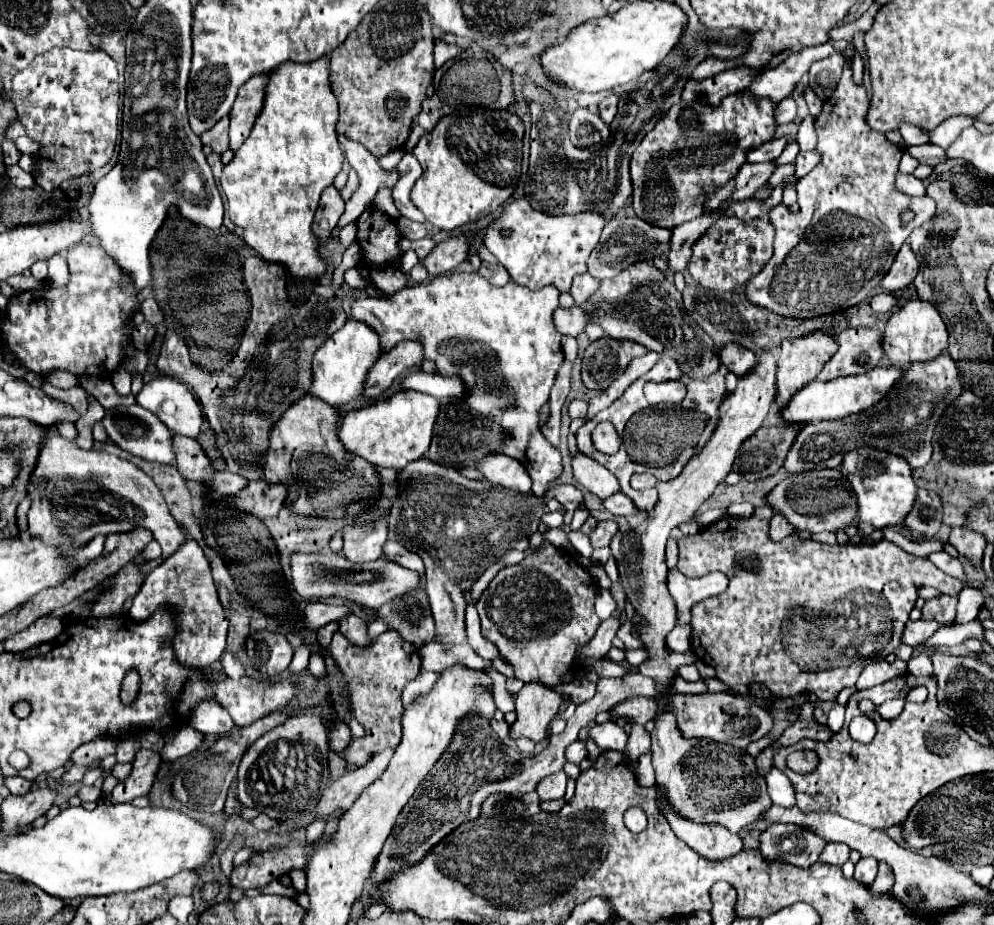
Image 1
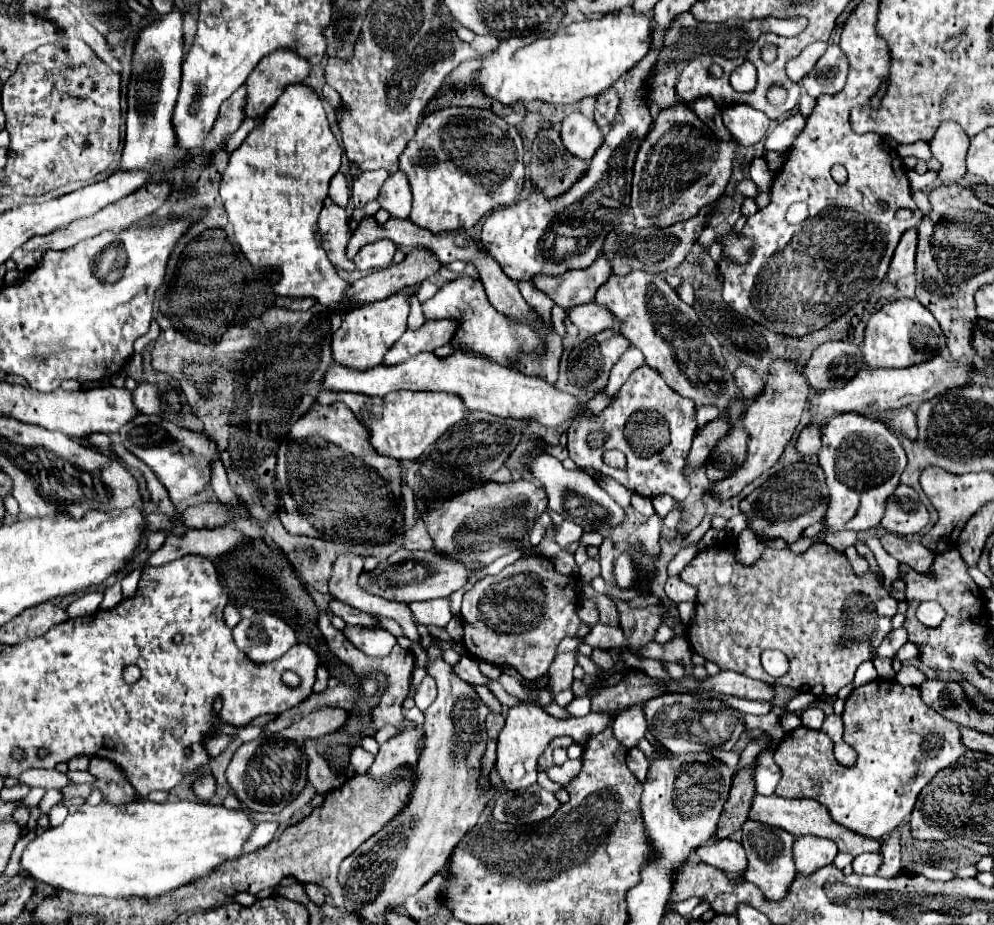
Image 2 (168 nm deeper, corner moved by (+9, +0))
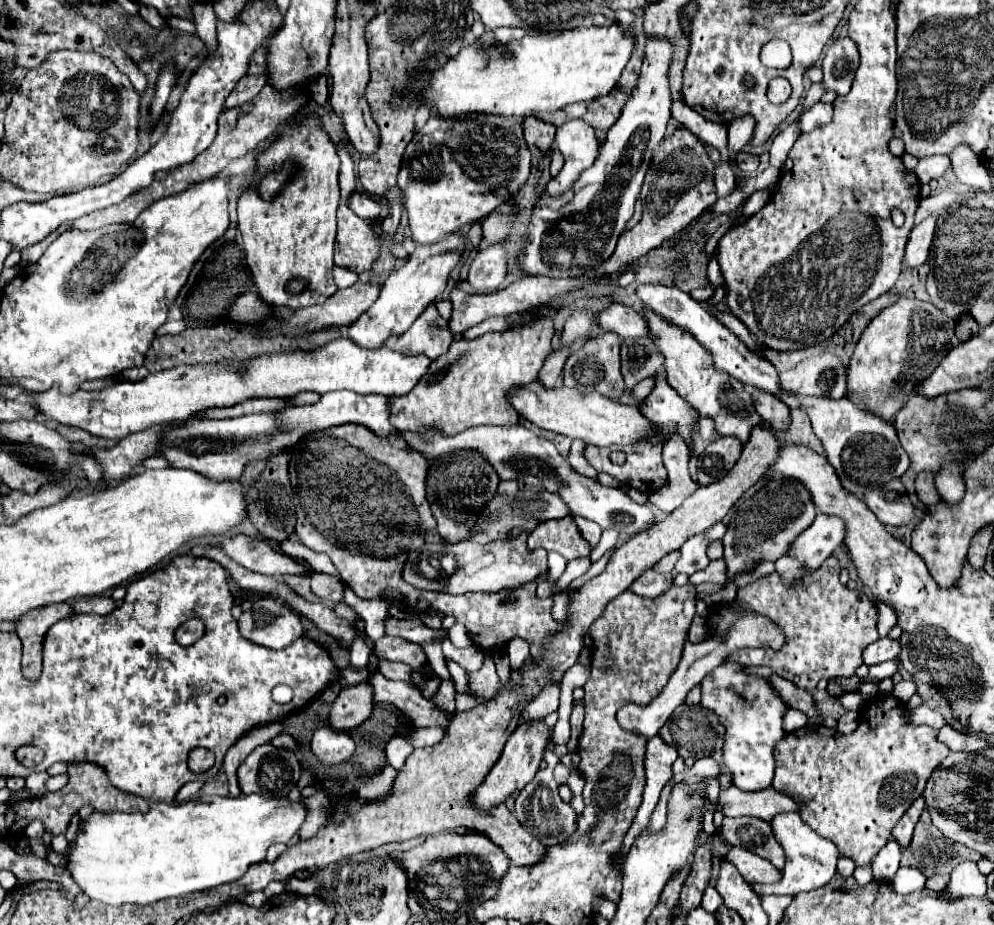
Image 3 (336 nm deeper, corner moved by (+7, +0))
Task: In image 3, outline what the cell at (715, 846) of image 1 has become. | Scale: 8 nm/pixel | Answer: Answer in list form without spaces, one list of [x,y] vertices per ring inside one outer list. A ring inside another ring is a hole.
[[[731,848],[725,858],[729,858],[729,862],[733,862],[737,866],[741,876],[749,884],[773,884],[783,878],[783,872],[777,870],[769,860],[765,860],[757,854],[749,854],[749,850]]]

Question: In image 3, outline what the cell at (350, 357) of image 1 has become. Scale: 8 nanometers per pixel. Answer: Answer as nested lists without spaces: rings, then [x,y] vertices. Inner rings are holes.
[[[453,232],[445,236],[441,242],[431,246],[415,246],[405,266],[389,274],[375,304],[357,322],[353,322],[353,326],[347,328],[347,336],[353,338],[359,346],[377,348],[383,346],[383,342],[389,336],[403,334],[405,330],[409,330],[415,318],[443,294],[449,282],[449,274],[459,264],[465,248],[467,248],[467,238],[461,232]]]

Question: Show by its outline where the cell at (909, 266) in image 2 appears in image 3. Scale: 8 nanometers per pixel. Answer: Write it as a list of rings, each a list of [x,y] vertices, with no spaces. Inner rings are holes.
[[[929,216],[927,220],[923,220],[921,224],[917,224],[911,230],[909,242],[907,242],[907,250],[905,250],[905,264],[907,266],[913,266],[913,268],[921,266],[929,258],[935,226],[937,226],[937,218]]]

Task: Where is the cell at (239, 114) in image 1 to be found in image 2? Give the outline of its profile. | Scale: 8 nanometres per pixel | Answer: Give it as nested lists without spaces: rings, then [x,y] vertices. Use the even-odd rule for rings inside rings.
[[[269,54],[255,66],[245,82],[245,118],[259,118],[267,106],[283,92],[281,86],[301,82],[309,74],[307,62],[295,58],[295,54]]]

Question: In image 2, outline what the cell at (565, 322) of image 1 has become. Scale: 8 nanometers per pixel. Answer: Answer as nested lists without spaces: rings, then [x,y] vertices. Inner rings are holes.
[[[595,302],[569,308],[567,318],[579,330],[585,330],[589,334],[597,334],[597,332],[603,332],[607,328],[617,328],[619,326],[619,322],[615,322],[611,318],[611,314],[607,314],[607,310],[603,310],[603,306],[599,308]]]

